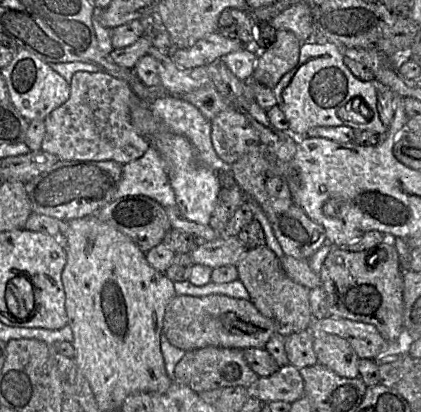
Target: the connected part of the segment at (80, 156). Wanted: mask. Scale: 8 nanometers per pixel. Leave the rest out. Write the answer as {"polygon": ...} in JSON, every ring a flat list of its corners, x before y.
{"polygon":[[77,71,69,85,68,100,43,120,43,151,56,155,60,161,111,160,123,166,140,158,149,149,150,141,139,134,131,122,130,105,138,97,126,81,103,71]]}

